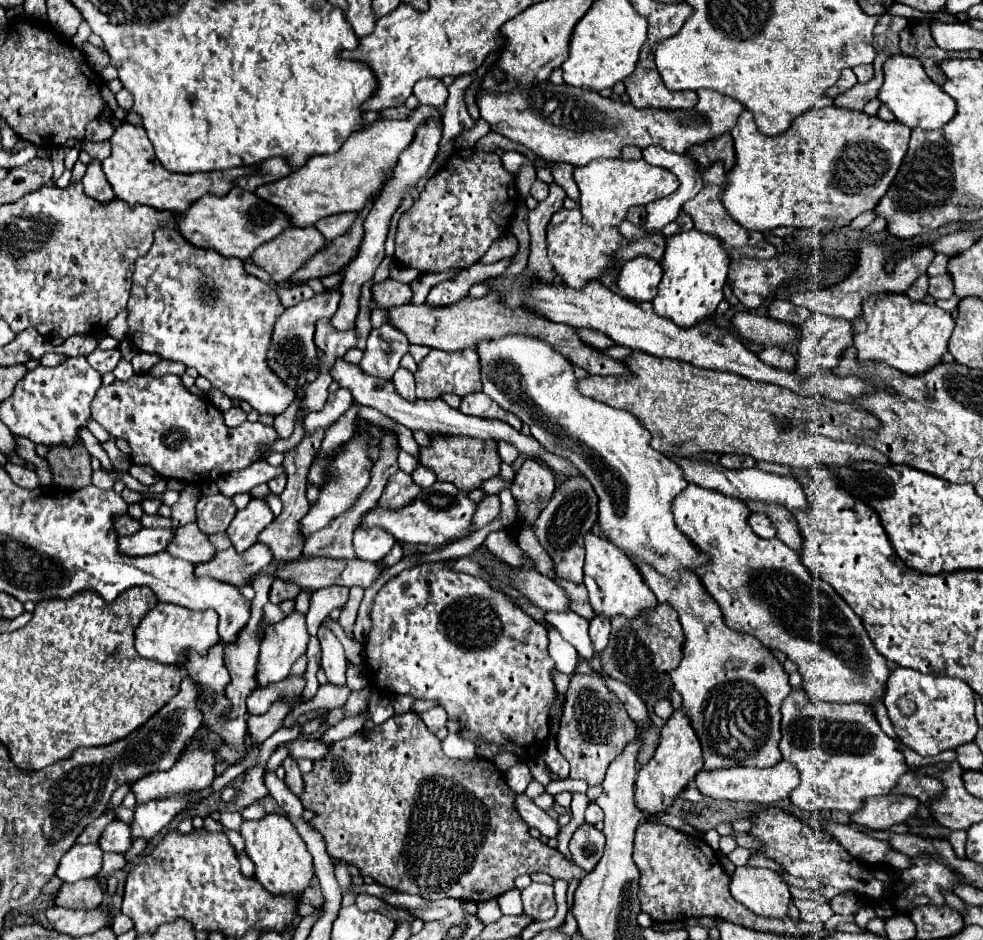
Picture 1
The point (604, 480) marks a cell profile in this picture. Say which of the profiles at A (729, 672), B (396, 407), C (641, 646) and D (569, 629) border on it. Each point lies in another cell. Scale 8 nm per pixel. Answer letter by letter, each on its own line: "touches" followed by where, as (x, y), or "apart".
A: touches (654, 568)
B: touches (554, 453)
C: apart
D: apart

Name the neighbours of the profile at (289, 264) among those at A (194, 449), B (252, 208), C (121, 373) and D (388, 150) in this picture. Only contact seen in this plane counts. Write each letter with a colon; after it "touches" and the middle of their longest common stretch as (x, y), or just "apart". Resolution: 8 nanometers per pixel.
A: apart
B: touches (268, 240)
C: apart
D: touches (302, 226)

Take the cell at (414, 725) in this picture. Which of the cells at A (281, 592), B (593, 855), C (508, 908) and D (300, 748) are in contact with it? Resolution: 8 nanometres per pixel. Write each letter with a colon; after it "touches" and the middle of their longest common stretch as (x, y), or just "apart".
A: apart
B: touches (579, 866)
C: touches (504, 892)
D: touches (325, 755)

